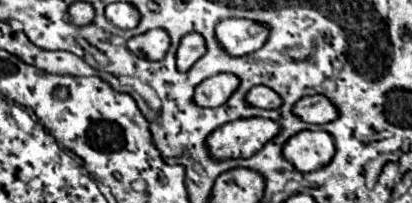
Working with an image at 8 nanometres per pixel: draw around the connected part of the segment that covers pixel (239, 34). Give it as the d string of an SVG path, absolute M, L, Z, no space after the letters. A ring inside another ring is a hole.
M228 18L216 26L216 40L230 56L246 56L258 50L268 38L268 28L244 20L244 18Z

